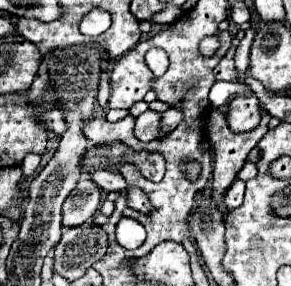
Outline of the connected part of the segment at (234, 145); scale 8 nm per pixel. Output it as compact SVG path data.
M262 109L262 119L260 125L256 129L252 129L250 133L240 133L240 135L210 135L210 145L214 149L214 199L220 205L224 191L230 187L230 183L236 179L236 173L242 169L244 161L248 159L248 153L252 151L252 147L256 147L256 143L260 141L260 137L268 131L268 123L270 123L270 113L266 109Z

